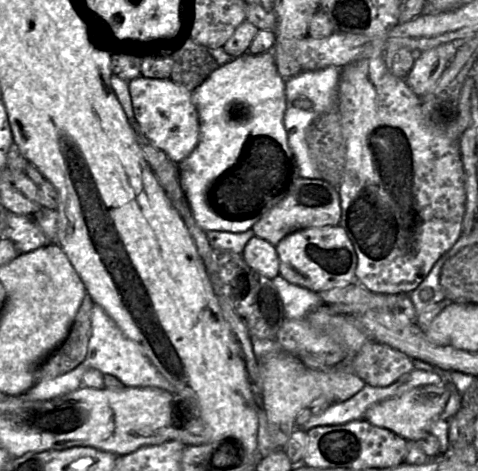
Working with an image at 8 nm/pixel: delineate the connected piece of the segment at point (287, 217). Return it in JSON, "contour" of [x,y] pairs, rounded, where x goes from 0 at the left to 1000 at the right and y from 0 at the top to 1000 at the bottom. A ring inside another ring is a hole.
{"contour":[[[626,378],[600,416],[569,439],[525,486],[531,501],[575,522],[596,501],[621,488],[705,480],[711,473],[711,461],[713,437],[707,397],[676,380]]]}

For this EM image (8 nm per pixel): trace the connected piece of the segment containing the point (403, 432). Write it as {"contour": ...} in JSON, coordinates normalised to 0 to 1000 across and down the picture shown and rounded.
{"contour":[[[891,817],[872,822],[833,843],[780,858],[764,875],[762,892],[780,902],[814,911],[849,936],[858,934],[872,938],[885,928],[902,921],[900,907],[904,898],[925,877],[948,830],[952,830],[948,817]]]}

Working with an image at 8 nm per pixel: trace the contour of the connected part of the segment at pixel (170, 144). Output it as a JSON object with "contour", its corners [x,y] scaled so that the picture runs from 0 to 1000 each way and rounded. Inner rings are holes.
{"contour":[[[289,161],[270,174],[280,248],[299,287],[368,348],[387,338],[410,312],[416,297],[416,248],[402,217],[402,195],[358,168],[320,168]]]}

